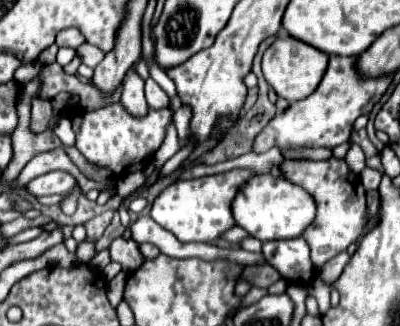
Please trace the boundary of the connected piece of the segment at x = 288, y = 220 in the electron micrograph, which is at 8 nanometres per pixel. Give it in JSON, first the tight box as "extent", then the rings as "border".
{"extent":[232,174,316,242],"border":[[[256,174],[238,190],[232,204],[232,214],[238,226],[262,242],[288,240],[300,238],[304,234],[304,228],[312,224],[316,218],[316,202],[312,202],[312,194],[304,192],[304,188],[288,180],[274,178],[272,174]]]}

